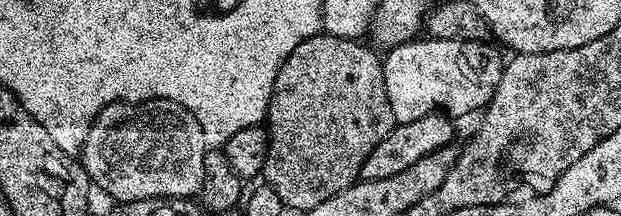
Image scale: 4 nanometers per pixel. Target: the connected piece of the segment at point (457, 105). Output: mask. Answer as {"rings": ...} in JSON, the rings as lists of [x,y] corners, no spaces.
{"rings":[[[481,39],[421,40],[394,45],[383,57],[383,79],[387,83],[387,99],[391,102],[394,122],[398,125],[411,123],[436,112],[460,119],[464,113],[484,110],[495,95],[495,87],[499,87],[503,57]]]}

